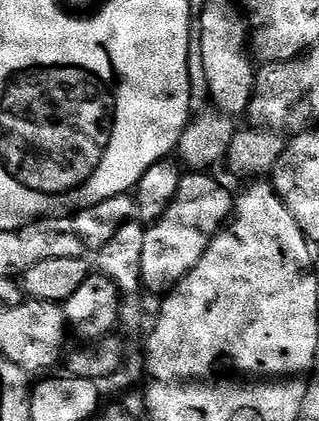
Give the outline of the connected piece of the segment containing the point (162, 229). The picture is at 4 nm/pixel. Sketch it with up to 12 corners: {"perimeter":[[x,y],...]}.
{"perimeter":[[205,171],[143,239],[141,283],[168,294],[207,251],[235,204]]}

